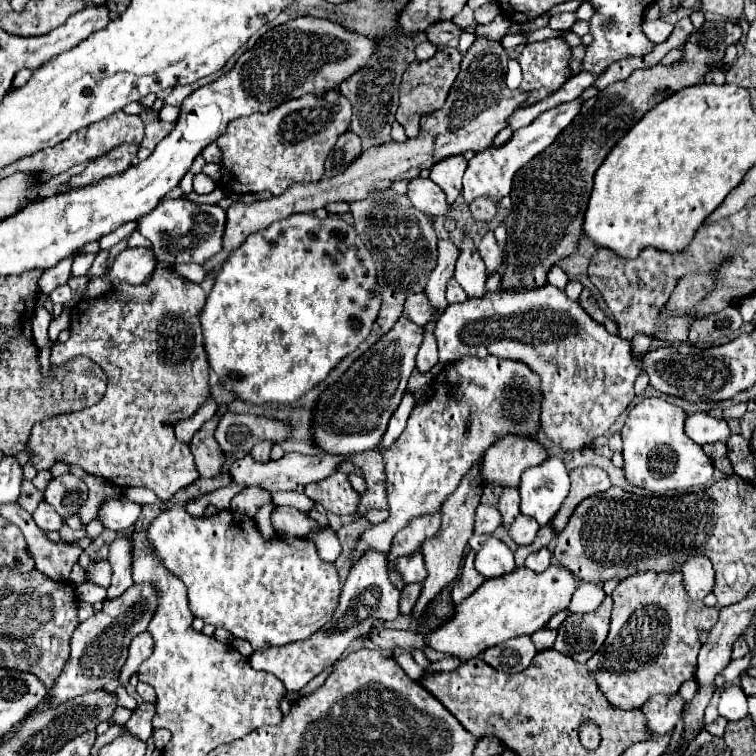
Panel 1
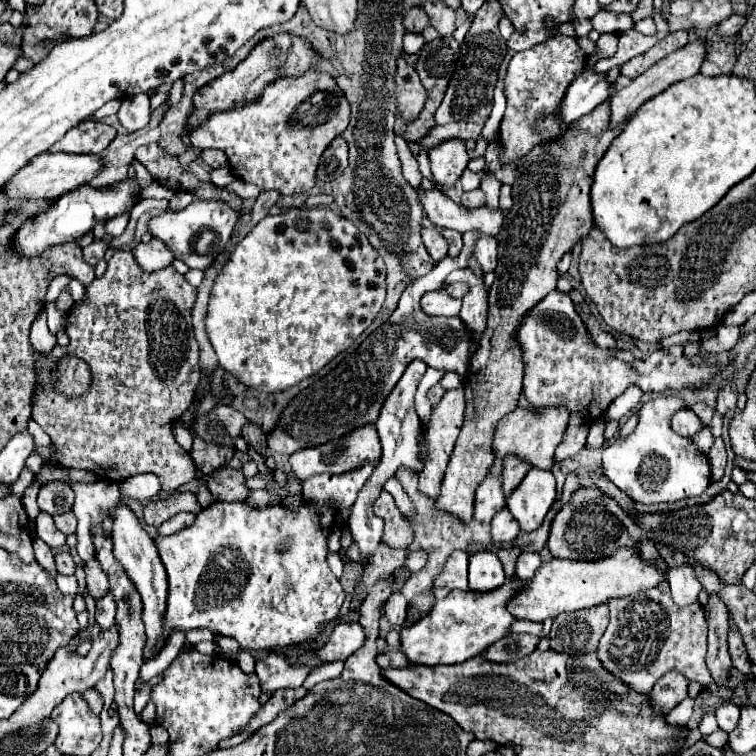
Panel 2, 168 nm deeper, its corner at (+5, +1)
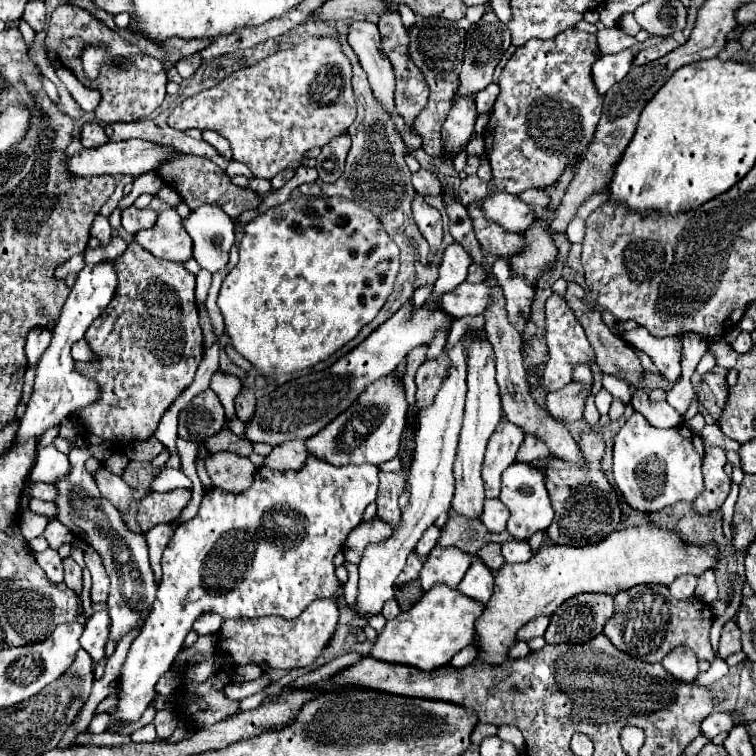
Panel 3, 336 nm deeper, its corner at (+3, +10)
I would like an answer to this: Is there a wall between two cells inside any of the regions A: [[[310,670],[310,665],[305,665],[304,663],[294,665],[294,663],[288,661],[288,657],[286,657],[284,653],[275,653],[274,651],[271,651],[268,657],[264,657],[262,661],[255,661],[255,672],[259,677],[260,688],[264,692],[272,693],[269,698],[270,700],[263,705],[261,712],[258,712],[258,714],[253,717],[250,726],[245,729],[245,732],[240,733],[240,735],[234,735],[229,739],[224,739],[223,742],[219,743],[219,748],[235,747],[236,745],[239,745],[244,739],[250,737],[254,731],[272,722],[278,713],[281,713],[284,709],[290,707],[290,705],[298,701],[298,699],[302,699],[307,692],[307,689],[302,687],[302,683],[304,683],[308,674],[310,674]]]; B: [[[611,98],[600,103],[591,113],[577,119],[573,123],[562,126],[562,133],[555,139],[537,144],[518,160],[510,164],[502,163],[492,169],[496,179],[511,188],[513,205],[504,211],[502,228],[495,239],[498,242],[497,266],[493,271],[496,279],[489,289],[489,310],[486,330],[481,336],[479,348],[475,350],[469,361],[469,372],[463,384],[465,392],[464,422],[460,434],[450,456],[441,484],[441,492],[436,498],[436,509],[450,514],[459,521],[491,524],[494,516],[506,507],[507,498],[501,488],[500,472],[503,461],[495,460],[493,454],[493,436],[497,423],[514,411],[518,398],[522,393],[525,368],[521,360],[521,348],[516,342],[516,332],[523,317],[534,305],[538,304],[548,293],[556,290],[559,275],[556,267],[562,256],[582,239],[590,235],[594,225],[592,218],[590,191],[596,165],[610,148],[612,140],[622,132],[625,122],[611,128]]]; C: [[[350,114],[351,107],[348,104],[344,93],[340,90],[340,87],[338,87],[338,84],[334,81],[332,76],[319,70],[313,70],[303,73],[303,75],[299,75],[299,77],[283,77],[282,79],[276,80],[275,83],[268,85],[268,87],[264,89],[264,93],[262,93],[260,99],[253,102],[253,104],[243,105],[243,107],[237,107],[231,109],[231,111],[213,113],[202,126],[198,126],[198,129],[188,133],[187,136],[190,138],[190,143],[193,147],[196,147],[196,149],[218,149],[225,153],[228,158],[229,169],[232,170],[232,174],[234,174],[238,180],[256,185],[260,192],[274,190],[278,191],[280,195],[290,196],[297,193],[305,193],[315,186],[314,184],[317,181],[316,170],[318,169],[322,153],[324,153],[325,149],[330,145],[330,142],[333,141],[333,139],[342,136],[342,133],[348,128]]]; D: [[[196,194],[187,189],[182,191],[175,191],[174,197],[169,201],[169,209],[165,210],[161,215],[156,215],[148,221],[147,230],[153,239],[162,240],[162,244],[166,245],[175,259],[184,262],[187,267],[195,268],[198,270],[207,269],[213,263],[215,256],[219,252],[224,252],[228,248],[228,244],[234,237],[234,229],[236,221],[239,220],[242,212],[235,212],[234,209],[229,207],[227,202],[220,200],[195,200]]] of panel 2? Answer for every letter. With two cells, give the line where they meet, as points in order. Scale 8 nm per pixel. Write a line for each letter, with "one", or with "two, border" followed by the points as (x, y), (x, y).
A: two, border (301, 686), (280, 688), (272, 693)
B: two, border (494, 459), (485, 477), (475, 489), (472, 506), (473, 519)
C: one
D: two, border (195, 200), (178, 209), (168, 209)

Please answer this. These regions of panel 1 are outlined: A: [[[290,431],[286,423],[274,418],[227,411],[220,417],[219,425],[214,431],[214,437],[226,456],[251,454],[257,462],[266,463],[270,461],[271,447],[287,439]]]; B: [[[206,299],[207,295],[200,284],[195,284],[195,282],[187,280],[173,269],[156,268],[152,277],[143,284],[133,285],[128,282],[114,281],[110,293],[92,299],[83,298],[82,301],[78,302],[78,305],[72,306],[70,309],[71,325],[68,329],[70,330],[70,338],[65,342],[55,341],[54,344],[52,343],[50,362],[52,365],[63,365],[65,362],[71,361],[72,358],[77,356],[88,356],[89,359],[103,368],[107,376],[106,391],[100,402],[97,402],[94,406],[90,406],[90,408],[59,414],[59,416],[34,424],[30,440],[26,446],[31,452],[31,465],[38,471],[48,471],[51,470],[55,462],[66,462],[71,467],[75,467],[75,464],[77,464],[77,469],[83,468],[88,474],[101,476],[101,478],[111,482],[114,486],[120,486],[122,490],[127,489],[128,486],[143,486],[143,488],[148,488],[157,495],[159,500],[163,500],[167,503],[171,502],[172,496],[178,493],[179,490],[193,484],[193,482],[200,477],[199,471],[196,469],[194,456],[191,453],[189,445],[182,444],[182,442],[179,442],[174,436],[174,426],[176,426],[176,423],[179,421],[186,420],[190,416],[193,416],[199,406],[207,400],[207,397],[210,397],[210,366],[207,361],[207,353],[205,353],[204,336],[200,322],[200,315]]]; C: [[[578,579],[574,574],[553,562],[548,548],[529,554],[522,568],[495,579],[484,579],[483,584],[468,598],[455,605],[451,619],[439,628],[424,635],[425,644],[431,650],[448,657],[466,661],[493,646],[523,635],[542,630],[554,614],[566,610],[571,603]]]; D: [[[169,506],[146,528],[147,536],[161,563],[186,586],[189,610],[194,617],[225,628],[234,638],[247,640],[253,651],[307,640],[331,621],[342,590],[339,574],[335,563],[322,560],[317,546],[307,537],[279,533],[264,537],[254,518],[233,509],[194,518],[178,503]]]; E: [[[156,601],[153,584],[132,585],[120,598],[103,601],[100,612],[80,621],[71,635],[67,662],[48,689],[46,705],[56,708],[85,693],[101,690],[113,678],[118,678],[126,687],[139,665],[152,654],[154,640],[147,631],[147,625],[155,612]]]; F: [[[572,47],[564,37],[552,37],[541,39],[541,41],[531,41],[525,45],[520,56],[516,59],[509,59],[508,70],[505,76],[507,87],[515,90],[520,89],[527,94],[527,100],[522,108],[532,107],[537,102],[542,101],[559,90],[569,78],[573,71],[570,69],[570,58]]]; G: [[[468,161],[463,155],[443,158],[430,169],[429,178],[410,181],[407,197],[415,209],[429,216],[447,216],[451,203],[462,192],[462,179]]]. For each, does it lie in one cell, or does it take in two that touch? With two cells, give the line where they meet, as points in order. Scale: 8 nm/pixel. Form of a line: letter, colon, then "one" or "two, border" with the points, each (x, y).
A: two, border (274, 444), (267, 439), (261, 440), (252, 447), (250, 453)
B: one
C: two, border (553, 562), (540, 572), (529, 569), (524, 565)
D: one
E: two, border (146, 631), (142, 631), (129, 642), (127, 656), (119, 670), (118, 677)
F: two, border (516, 59), (521, 70), (519, 88)
G: two, border (428, 178), (445, 194), (446, 199), (450, 203)

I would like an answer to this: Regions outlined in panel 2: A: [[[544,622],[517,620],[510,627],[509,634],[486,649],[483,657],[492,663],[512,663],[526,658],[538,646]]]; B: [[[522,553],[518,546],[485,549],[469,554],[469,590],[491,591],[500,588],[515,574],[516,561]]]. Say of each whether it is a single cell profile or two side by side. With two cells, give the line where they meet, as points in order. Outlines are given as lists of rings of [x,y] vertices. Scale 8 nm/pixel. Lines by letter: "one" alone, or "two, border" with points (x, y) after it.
A: two, border (509, 634), (512, 632), (526, 632), (538, 637)
B: two, border (493, 549), (492, 551), (502, 563), (507, 579)

